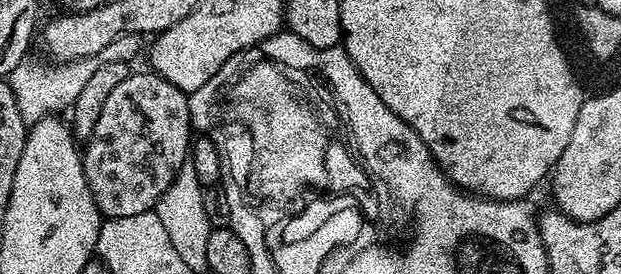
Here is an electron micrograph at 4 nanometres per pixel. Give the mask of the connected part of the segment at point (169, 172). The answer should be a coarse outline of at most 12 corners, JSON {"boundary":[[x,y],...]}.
{"boundary":[[131,73],[82,151],[98,212],[136,217],[187,163],[187,92]]}

